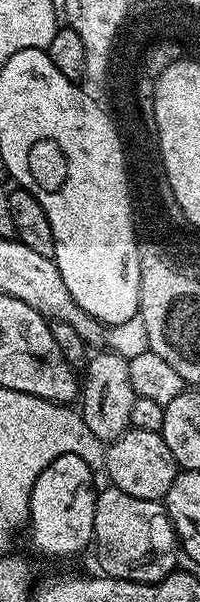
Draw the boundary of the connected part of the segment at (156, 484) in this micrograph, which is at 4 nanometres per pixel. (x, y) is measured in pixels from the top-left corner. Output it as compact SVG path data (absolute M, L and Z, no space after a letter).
M131 429L107 446L104 474L113 487L132 493L132 497L162 501L180 474L180 464L175 461L172 449L168 449L161 433Z

